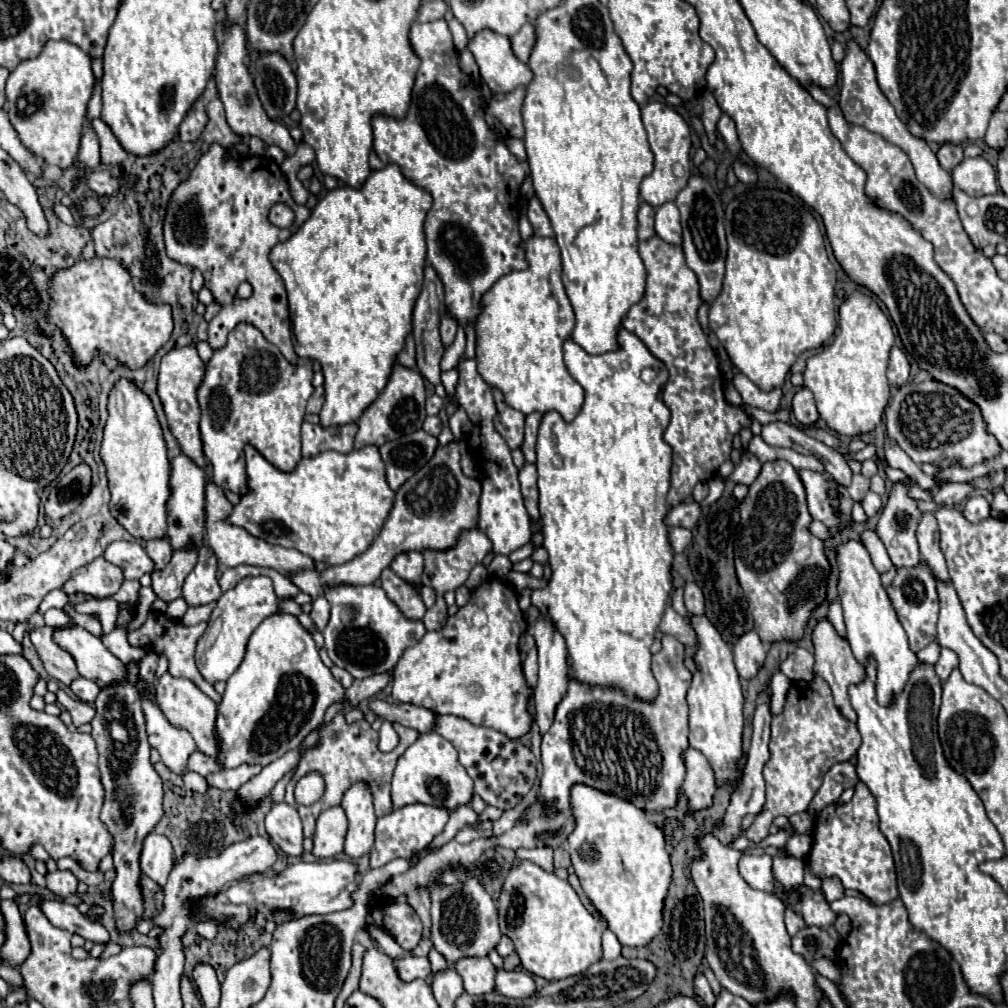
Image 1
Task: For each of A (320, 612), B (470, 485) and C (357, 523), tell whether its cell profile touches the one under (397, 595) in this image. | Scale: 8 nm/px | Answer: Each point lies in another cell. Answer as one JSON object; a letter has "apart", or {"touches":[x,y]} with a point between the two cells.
{"A":"apart","B":{"touches":[382,571]},"C":"apart"}

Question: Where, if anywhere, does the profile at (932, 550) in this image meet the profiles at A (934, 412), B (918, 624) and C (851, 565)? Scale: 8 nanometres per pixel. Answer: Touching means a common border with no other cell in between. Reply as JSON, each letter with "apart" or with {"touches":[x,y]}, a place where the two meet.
{"A":"apart","B":{"touches":[929,570]},"C":"apart"}

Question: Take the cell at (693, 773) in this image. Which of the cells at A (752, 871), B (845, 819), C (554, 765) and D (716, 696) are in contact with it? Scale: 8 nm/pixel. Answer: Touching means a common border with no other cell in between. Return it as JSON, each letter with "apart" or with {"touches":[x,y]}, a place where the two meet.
{"A":"apart","B":"apart","C":{"touches":[684,766]},"D":{"touches":[708,760]}}

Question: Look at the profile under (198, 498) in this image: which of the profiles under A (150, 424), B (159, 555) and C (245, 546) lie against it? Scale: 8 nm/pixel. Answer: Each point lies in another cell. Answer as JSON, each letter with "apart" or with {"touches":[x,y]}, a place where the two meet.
{"A":{"touches":[167,499]},"B":{"touches":[169,541]},"C":{"touches":[204,509]}}

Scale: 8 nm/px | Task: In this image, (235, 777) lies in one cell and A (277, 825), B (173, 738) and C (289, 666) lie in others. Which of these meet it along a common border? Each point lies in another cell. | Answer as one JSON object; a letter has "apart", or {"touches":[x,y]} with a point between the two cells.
{"A":"apart","B":"apart","C":{"touches":[244,763]}}

